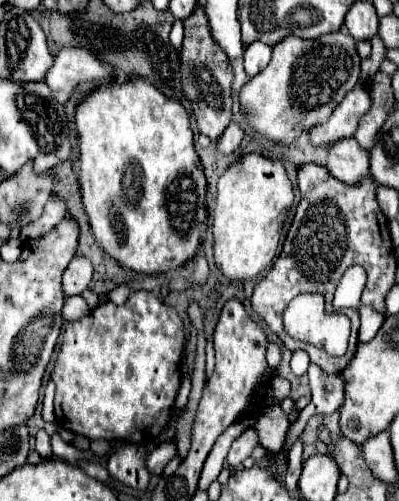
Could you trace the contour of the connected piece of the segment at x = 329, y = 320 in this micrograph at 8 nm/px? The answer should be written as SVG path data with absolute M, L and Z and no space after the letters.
M309 293L309 295L301 295L295 297L287 309L285 309L285 329L291 337L311 343L315 347L325 347L331 349L331 355L341 357L347 351L347 341L349 341L349 319L341 313L329 313L325 309L325 299L317 293Z

